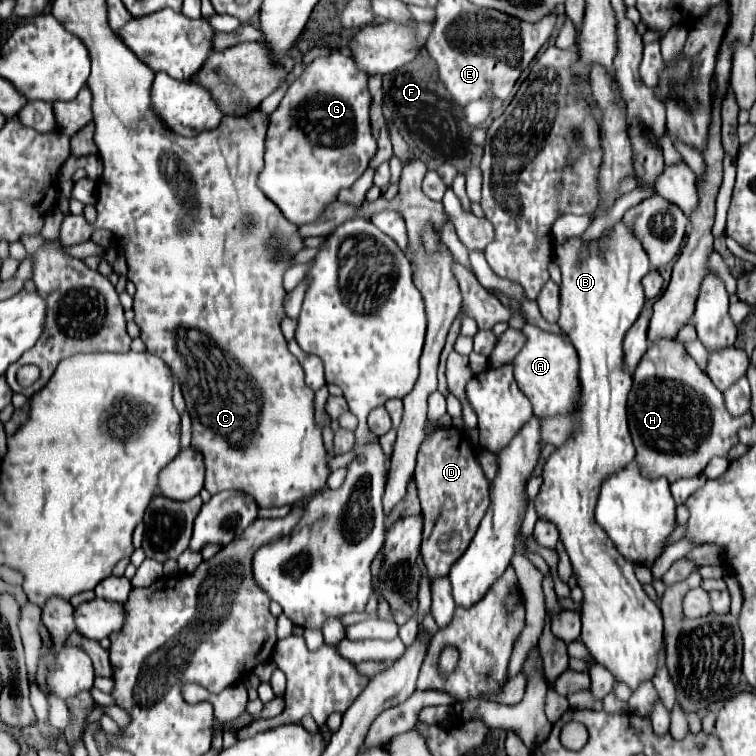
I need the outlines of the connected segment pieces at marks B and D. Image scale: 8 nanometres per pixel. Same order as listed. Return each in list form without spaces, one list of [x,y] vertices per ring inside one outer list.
[[[620,220],[620,222],[616,222],[616,224],[612,226],[612,232],[610,232],[608,236],[602,236],[600,240],[584,242],[580,236],[568,238],[568,240],[562,244],[562,248],[556,248],[556,250],[554,250],[554,262],[556,262],[556,264],[560,266],[560,270],[562,270],[562,284],[560,284],[560,320],[558,320],[558,324],[560,324],[560,328],[568,334],[570,342],[574,344],[574,348],[576,348],[576,352],[578,352],[578,358],[580,358],[582,396],[580,396],[580,406],[578,406],[578,410],[576,410],[576,414],[574,414],[574,420],[580,424],[580,428],[578,428],[578,434],[576,434],[574,438],[570,438],[562,448],[558,448],[558,450],[548,458],[548,462],[546,462],[546,466],[544,466],[544,472],[542,472],[544,484],[542,484],[540,494],[538,494],[536,500],[534,500],[534,508],[536,508],[538,518],[544,518],[544,520],[552,522],[552,524],[558,528],[560,542],[564,544],[564,550],[566,550],[566,554],[568,554],[568,558],[570,558],[570,562],[572,562],[572,574],[576,576],[576,582],[578,582],[580,590],[584,592],[582,612],[580,612],[580,614],[582,614],[582,636],[580,636],[580,640],[586,644],[586,648],[590,650],[592,658],[594,658],[596,662],[604,664],[604,666],[614,674],[616,680],[626,682],[632,690],[636,690],[640,682],[650,680],[650,678],[654,676],[654,672],[656,672],[658,654],[660,654],[660,650],[662,650],[662,612],[660,612],[658,604],[648,598],[648,594],[644,592],[642,584],[640,584],[638,578],[634,576],[634,566],[632,566],[626,558],[622,558],[622,556],[618,554],[618,550],[616,550],[616,546],[612,544],[612,540],[610,540],[610,538],[604,534],[604,530],[596,524],[596,520],[594,520],[594,508],[596,508],[596,498],[600,496],[600,486],[602,486],[604,478],[608,478],[608,474],[616,474],[616,470],[622,470],[622,466],[628,466],[628,462],[632,462],[632,460],[634,460],[634,454],[636,454],[636,452],[634,452],[632,438],[630,438],[630,432],[628,432],[628,420],[626,420],[626,398],[628,398],[628,392],[630,392],[630,386],[632,386],[632,378],[630,378],[630,376],[624,372],[624,368],[622,368],[622,340],[624,340],[624,334],[628,332],[628,328],[636,322],[636,318],[638,318],[638,314],[640,314],[640,310],[642,310],[642,306],[644,306],[642,278],[644,278],[644,276],[648,274],[648,270],[650,270],[650,268],[648,268],[648,256],[644,254],[644,248],[640,246],[640,242],[636,242],[632,230],[628,230],[628,226],[624,226],[624,222]]]
[[[456,428],[438,430],[422,442],[414,480],[424,514],[422,558],[428,576],[448,576],[450,566],[464,554],[490,506],[490,482],[476,460],[474,446],[470,446],[464,432]]]

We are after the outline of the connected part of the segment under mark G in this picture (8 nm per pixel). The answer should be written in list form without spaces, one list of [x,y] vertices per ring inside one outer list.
[[[332,52],[330,56],[314,58],[306,64],[302,76],[290,84],[280,106],[270,114],[264,168],[258,174],[258,188],[296,226],[320,218],[320,212],[336,200],[336,194],[342,188],[352,186],[370,166],[370,160],[376,154],[376,140],[370,126],[370,104],[372,96],[368,90],[368,74],[360,72],[350,56]]]

